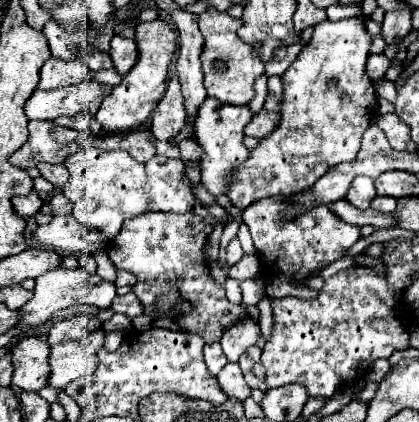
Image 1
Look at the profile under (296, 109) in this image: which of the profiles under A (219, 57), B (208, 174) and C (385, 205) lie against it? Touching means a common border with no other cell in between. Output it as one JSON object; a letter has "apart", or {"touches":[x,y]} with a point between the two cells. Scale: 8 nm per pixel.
{"A":"apart","B":{"touches":[235,172]},"C":"apart"}

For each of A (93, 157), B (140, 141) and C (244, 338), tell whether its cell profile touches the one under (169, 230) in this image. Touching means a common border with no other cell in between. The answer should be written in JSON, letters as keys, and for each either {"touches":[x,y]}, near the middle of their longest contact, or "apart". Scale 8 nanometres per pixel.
{"A":{"touches":[146,213]},"B":"apart","C":{"touches":[230,327]}}

